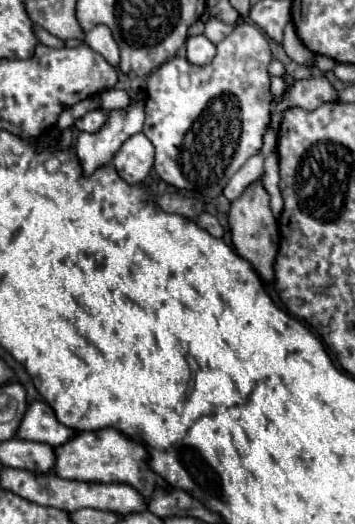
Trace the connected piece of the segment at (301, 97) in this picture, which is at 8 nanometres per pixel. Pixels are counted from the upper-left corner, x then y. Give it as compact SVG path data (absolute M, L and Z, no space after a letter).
M322 75L322 77L308 77L302 81L296 81L294 87L290 87L282 101L276 105L274 113L272 113L272 127L278 131L280 121L282 121L282 113L288 107L304 107L304 109L316 109L322 103L330 103L330 101L338 101L338 91L332 87L332 83Z

